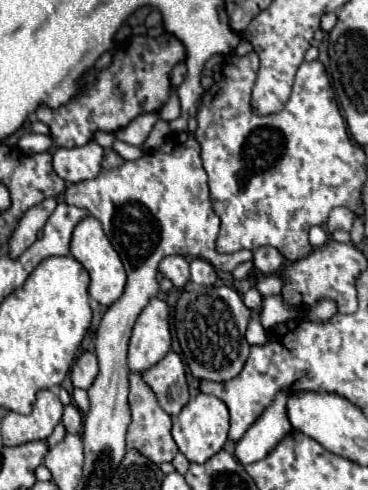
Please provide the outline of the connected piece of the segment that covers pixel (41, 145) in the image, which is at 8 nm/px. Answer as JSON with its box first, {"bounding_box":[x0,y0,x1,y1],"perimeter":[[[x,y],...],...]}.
{"bounding_box":[19,133,53,155],"perimeter":[[[27,133],[19,139],[19,149],[25,155],[35,155],[35,153],[43,153],[49,151],[49,147],[53,145],[49,135],[35,135],[35,133]]]}

